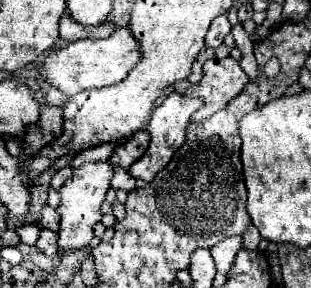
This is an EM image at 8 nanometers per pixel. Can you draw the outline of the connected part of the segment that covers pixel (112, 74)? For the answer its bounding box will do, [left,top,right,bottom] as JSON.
[40,26,140,96]

